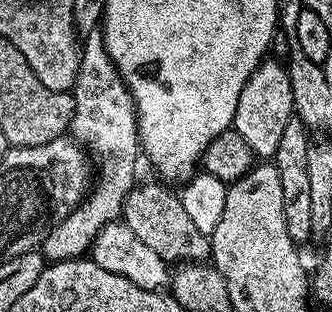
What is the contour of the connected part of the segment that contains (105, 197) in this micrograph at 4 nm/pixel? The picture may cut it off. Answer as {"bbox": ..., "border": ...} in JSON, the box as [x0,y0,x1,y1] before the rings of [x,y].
{"bbox":[42,34,141,263],"border":[[[98,34],[86,36],[81,49],[79,79],[75,82],[73,94],[75,112],[71,118],[69,135],[91,154],[97,176],[79,209],[43,242],[42,254],[51,263],[82,258],[90,252],[101,229],[122,216],[128,193],[136,186],[137,163],[141,160],[139,117],[135,113],[135,102],[125,81],[119,76],[104,40]]]}

